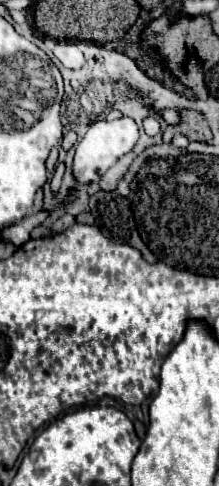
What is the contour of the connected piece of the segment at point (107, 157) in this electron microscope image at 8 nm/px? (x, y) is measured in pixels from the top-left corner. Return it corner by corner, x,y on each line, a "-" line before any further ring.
120,117
114,121
96,121
90,125
88,133
84,135
84,139
80,141
80,145
76,147
76,155
74,155
74,175
78,183
88,183
88,181
98,181
100,175
110,169
120,157
124,157
126,153
130,153
134,149
134,145
138,143
140,131
138,125
132,117

